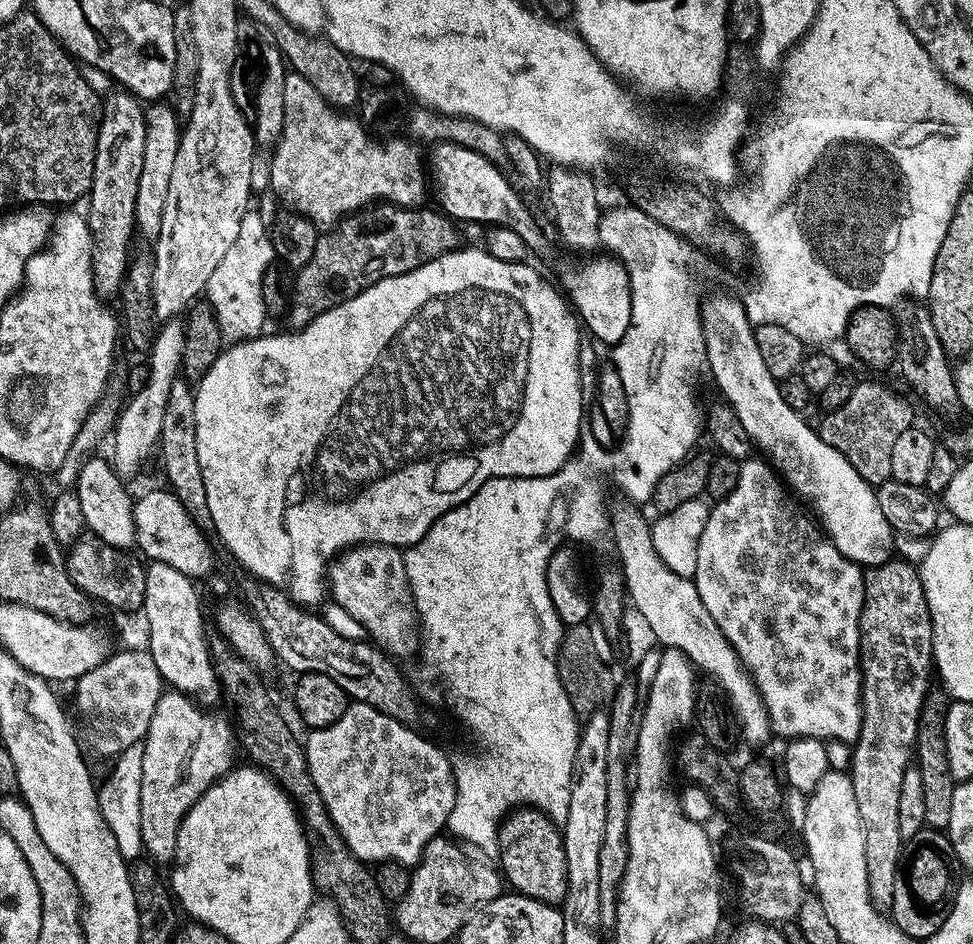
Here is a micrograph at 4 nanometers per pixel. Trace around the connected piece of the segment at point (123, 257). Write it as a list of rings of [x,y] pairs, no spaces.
[[[127,90],[107,97],[100,117],[100,133],[96,143],[96,162],[92,175],[92,191],[86,223],[92,234],[92,281],[101,298],[121,295],[125,271],[129,267],[128,246],[136,228],[136,195],[138,174],[142,170],[142,145],[146,108]]]

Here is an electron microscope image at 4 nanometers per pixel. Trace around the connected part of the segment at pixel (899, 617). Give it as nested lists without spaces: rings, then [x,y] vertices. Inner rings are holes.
[[[890,558],[884,564],[873,564],[864,572],[864,609],[860,619],[860,734],[851,749],[850,779],[854,802],[858,802],[860,829],[864,831],[868,889],[877,905],[891,905],[894,882],[902,855],[899,836],[898,806],[903,774],[914,760],[916,731],[920,728],[920,708],[929,694],[928,679],[934,676],[932,656],[932,620],[926,594],[915,563]]]

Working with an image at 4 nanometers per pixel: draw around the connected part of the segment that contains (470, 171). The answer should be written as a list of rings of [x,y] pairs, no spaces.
[[[449,141],[434,144],[429,152],[430,178],[436,184],[439,207],[446,216],[458,222],[484,222],[486,226],[506,227],[525,241],[544,232],[517,190],[483,151]]]

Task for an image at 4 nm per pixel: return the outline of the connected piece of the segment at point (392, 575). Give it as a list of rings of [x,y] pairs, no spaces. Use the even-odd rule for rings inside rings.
[[[360,544],[355,548],[347,549],[328,565],[326,584],[334,603],[342,606],[342,610],[346,610],[346,614],[350,614],[354,622],[364,627],[371,643],[383,648],[393,658],[417,655],[422,644],[422,636],[418,631],[416,603],[412,601],[412,591],[408,585],[408,575],[404,565],[404,552],[401,549],[389,544]]]

